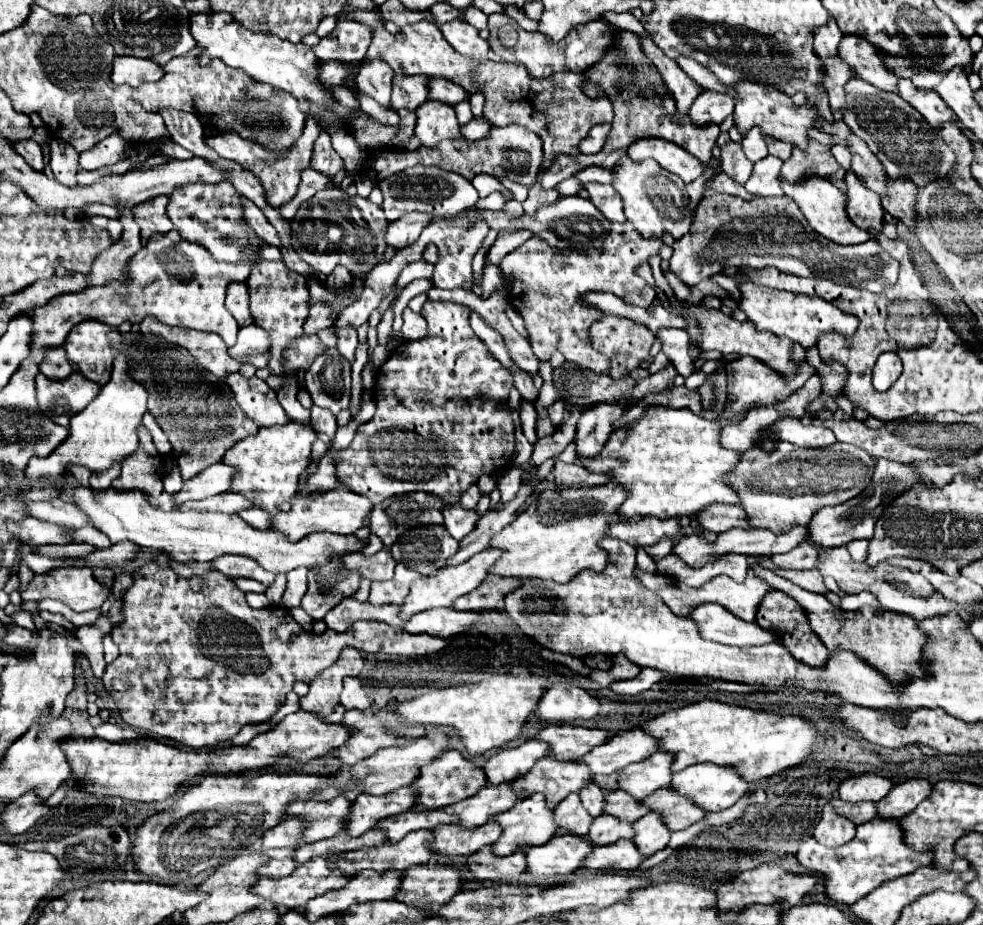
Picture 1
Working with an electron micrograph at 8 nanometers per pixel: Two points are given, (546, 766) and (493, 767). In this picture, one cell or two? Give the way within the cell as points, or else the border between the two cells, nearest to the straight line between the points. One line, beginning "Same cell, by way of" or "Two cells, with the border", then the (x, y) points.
Two cells, with the border (512, 782), (512, 780), (518, 780), (519, 777), (529, 773), (541, 757), (550, 754)

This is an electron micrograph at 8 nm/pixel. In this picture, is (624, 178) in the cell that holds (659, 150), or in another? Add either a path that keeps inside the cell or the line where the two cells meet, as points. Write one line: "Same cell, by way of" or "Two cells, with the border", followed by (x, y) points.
Two cells, with the border (628, 156), (636, 162), (654, 159), (663, 169), (679, 176), (686, 184)

